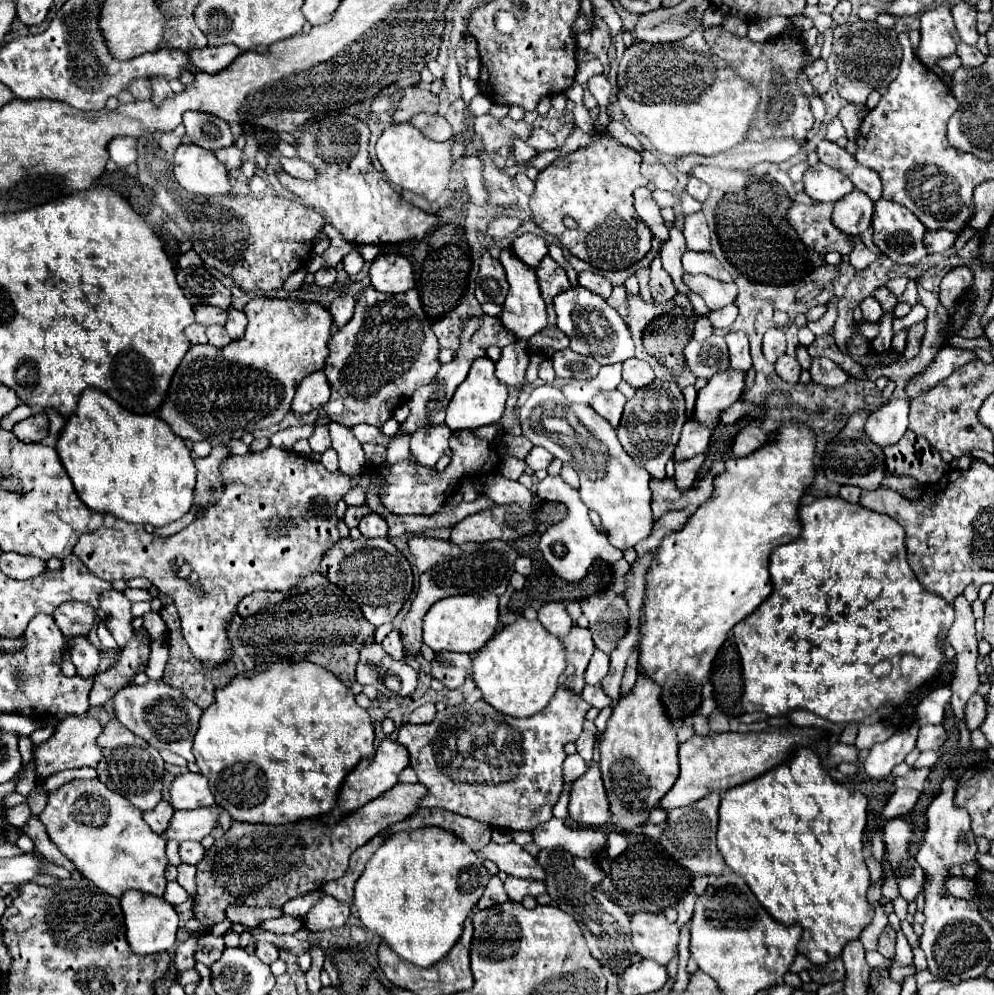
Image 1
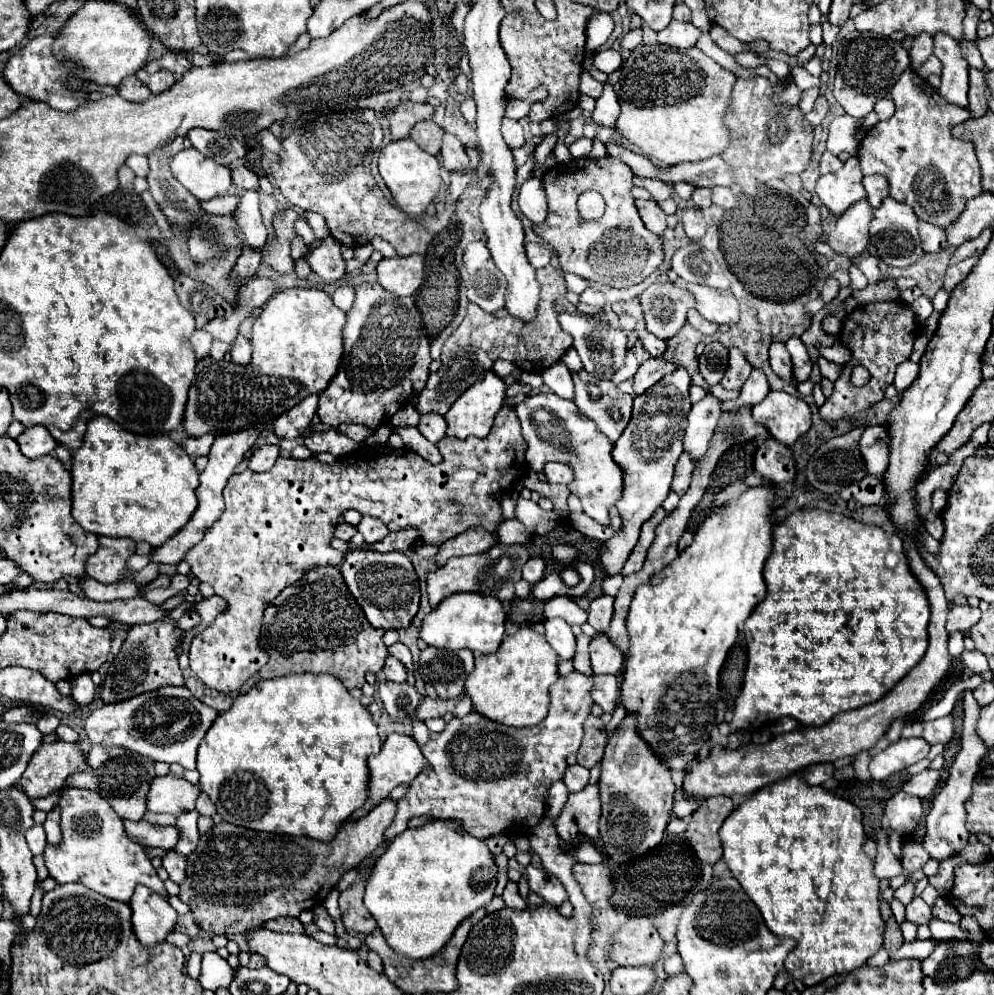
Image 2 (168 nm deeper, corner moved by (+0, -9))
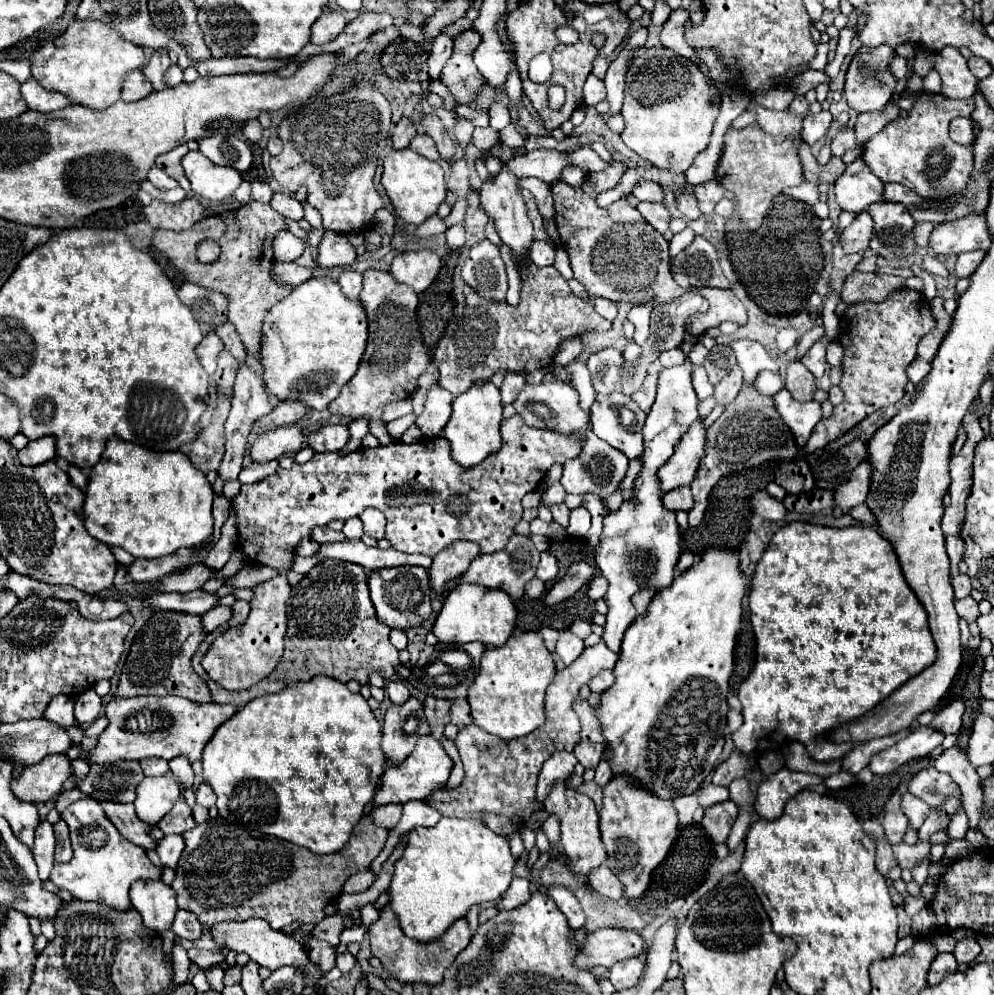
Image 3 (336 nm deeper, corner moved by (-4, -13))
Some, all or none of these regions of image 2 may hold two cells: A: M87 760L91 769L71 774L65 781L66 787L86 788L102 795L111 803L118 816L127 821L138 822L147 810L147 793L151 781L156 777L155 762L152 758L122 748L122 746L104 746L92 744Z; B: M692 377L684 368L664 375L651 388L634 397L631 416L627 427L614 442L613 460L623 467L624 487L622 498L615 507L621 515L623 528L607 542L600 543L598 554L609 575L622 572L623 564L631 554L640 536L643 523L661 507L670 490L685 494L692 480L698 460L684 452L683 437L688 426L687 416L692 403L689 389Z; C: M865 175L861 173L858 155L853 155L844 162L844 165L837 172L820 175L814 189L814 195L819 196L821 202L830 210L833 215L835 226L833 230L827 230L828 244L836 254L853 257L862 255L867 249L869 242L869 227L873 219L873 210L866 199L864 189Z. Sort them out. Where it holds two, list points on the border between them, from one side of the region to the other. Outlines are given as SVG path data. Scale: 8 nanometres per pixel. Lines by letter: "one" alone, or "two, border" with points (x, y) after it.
A: one
B: two, border (683, 450), (674, 465), (670, 482), (671, 489)
C: two, border (865, 199), (859, 199), (834, 218)

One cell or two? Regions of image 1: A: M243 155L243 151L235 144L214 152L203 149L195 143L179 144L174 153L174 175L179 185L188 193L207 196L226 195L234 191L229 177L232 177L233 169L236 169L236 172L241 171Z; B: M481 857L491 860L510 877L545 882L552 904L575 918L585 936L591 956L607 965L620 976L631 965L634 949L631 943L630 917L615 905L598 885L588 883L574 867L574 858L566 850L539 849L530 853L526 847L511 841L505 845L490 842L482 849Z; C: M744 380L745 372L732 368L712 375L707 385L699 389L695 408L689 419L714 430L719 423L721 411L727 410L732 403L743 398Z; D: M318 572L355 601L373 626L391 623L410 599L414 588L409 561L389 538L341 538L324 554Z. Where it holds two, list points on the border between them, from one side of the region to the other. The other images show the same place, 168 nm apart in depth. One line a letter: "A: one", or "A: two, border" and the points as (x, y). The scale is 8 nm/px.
A: two, border (214, 152), (216, 158), (232, 173)
B: two, border (536, 854), (537, 861), (546, 875), (544, 881)
C: one
D: one

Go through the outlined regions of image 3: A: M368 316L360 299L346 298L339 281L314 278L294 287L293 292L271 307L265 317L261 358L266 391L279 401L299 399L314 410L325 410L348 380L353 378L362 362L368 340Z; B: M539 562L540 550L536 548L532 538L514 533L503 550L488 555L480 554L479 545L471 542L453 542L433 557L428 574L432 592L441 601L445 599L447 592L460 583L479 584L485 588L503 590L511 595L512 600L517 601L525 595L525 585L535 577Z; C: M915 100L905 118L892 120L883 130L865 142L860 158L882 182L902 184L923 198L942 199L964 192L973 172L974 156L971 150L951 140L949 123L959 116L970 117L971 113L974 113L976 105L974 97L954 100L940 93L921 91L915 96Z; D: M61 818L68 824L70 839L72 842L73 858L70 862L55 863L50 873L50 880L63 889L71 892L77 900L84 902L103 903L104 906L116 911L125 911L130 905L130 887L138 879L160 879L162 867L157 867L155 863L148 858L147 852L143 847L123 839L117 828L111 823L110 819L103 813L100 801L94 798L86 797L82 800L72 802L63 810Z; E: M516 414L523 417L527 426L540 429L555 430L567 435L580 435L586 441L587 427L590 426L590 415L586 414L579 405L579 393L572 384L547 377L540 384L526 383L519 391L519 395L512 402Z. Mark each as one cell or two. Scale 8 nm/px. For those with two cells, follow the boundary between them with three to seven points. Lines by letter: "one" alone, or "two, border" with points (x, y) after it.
A: one
B: two, border (480, 555), (470, 562), (458, 578), (453, 578), (446, 585), (447, 591)
C: one
D: one
E: one

